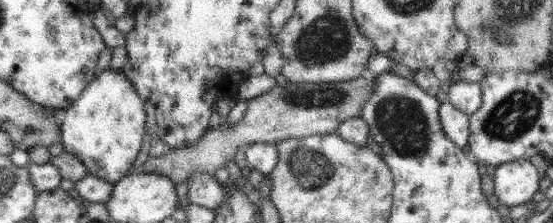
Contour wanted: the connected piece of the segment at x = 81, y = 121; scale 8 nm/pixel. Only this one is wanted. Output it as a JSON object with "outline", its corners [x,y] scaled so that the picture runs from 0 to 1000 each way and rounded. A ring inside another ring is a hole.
{"outline":[[[193,309],[157,381],[143,435],[108,516],[116,682],[139,700],[159,776],[210,825],[231,780],[259,641],[264,498],[255,439],[222,309]]]}

